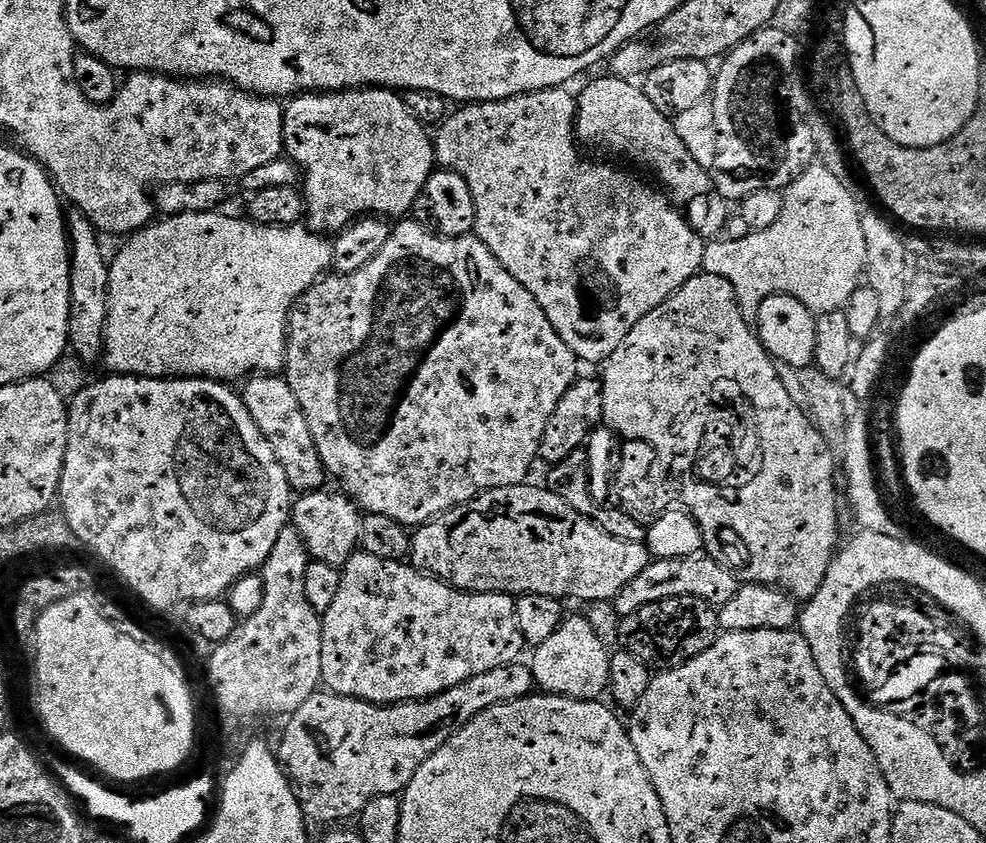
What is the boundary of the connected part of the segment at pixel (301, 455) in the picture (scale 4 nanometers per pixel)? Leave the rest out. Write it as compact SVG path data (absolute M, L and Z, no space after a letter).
M253 374L243 381L242 387L246 410L254 418L266 442L270 442L293 493L303 494L323 489L326 469L320 460L318 446L314 446L314 434L310 434L306 414L302 414L298 398L294 398L294 390L290 390L287 379L280 374Z

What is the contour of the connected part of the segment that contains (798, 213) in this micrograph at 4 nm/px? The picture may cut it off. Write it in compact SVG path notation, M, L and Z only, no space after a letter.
M813 166L802 173L789 188L783 189L784 205L782 206L782 218L778 218L778 222L774 226L770 226L770 230L762 230L761 232L751 232L746 238L738 238L737 240L729 240L721 238L704 245L704 267L703 271L710 276L718 278L726 278L726 282L730 282L730 286L734 286L736 291L736 300L740 303L742 314L749 322L755 321L758 310L762 306L762 302L766 302L766 298L771 296L793 296L798 298L798 302L802 302L813 314L823 314L825 312L839 312L847 305L848 299L854 294L856 288L861 287L862 281L866 276L867 254L866 239L862 234L862 217L860 215L860 207L856 204L856 200L848 192L847 183L838 178L834 178L834 174L830 169L823 166Z

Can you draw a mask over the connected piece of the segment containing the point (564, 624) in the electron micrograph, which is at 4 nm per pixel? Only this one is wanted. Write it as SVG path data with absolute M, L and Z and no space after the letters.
M569 615L558 626L558 630L554 630L554 634L550 634L550 638L546 638L546 642L535 645L536 652L530 659L530 667L535 687L541 693L549 696L565 696L571 700L600 700L601 697L609 691L610 688L610 648L600 641L600 636L596 633L596 628L584 616Z

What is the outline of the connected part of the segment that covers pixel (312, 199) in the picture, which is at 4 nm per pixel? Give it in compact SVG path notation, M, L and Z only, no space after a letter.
M349 88L347 92L305 92L299 96L291 97L284 104L284 150L287 156L287 159L291 160L293 164L299 168L302 173L302 191L304 194L304 215L306 217L307 227L311 228L313 232L318 232L321 234L339 234L344 231L345 228L350 224L355 224L357 220L361 218L404 218L409 215L414 206L414 202L418 198L418 194L422 194L422 186L426 186L426 182L432 177L434 169L437 167L436 162L436 145L434 143L433 137L430 135L430 132L427 132L426 129L420 125L420 120L415 116L414 113L408 109L408 104L404 100L405 97L401 95L399 91L393 90L391 88Z

